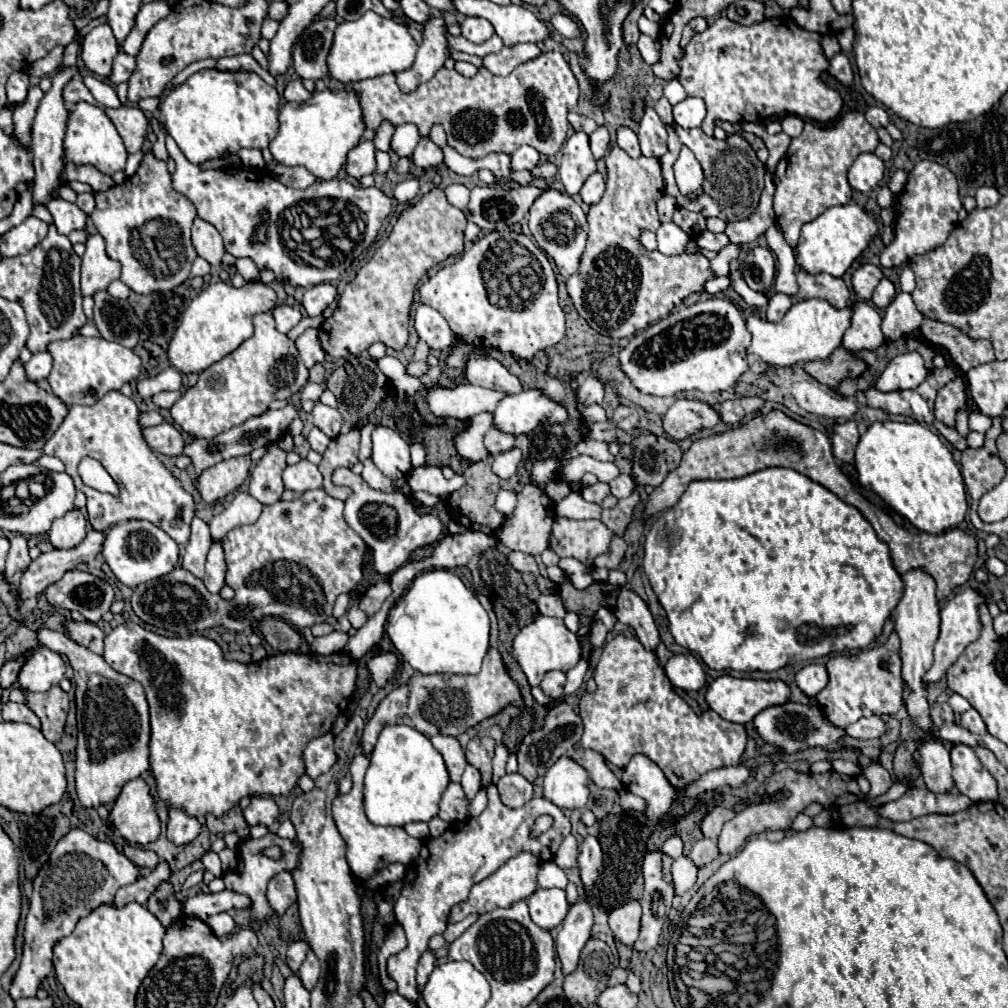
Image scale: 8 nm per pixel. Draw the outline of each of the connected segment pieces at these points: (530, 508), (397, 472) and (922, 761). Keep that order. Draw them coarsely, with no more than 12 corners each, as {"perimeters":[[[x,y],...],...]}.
{"perimeters":[[[524,485],[498,541],[540,555],[548,547],[554,505]],[[396,429],[372,431],[372,461],[390,479],[404,479],[410,447]],[[938,741],[914,753],[930,791],[954,787],[950,751]]]}

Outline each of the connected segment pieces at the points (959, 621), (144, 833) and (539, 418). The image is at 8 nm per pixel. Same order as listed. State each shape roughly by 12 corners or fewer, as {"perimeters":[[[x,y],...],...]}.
{"perimeters":[[[966,589],[944,605],[926,685],[938,683],[980,635],[978,605]],[[132,779],[110,823],[130,845],[160,837],[162,823],[146,781]],[[542,391],[504,397],[494,427],[522,435],[542,421],[564,423],[568,413]]]}

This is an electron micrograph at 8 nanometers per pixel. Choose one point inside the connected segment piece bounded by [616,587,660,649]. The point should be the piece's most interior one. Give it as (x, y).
(631, 609)

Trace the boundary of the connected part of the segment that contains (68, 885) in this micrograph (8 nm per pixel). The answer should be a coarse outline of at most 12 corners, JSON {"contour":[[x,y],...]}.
{"contour":[[62,837],[34,879],[10,997],[34,997],[52,947],[140,877],[112,843]]}

